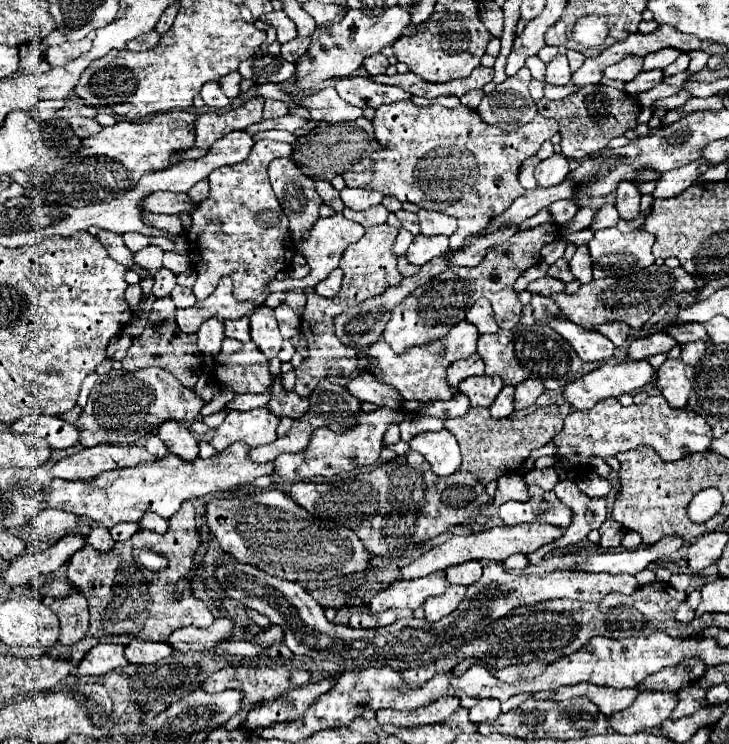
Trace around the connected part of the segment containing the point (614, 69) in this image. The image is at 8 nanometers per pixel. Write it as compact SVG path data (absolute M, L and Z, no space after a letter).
M628 55L628 59L622 59L620 63L614 63L610 67L604 69L604 77L606 79L620 79L620 81L632 81L638 73L642 71L642 57L632 57Z

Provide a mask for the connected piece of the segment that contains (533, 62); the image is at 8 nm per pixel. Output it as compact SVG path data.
M537 56L529 57L526 60L526 67L530 70L533 80L544 81L546 64Z

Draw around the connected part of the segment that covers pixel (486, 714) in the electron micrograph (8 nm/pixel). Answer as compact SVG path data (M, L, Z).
M482 699L470 709L470 721L482 723L482 721L494 721L500 715L500 701L496 699Z

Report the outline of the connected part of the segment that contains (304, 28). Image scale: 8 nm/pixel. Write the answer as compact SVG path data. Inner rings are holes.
M294 1L292 3L292 11L284 11L288 17L292 17L294 19L294 23L296 23L296 27L298 27L298 35L312 35L312 31L314 31L314 21L302 11L302 7Z

